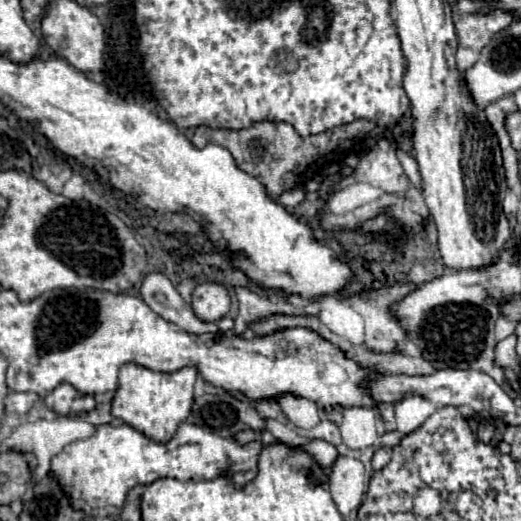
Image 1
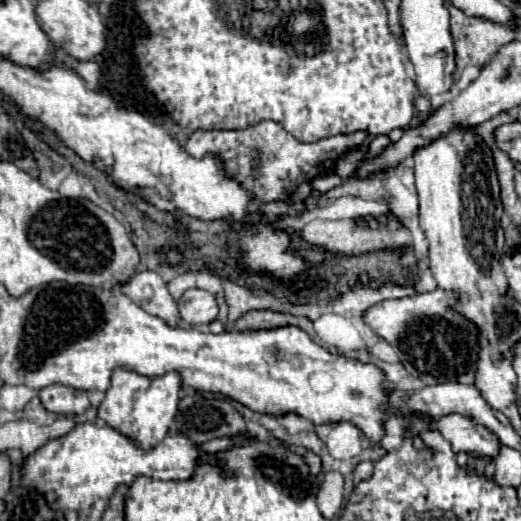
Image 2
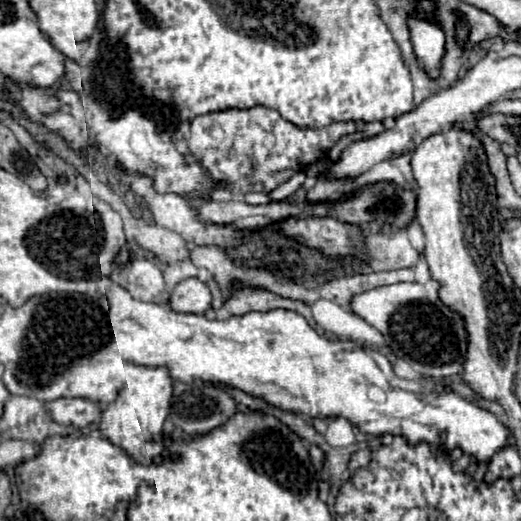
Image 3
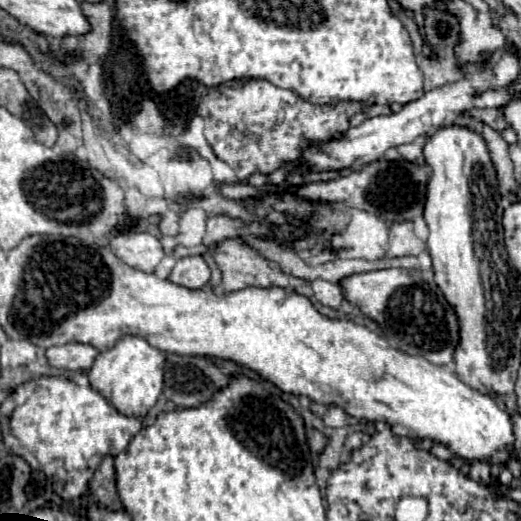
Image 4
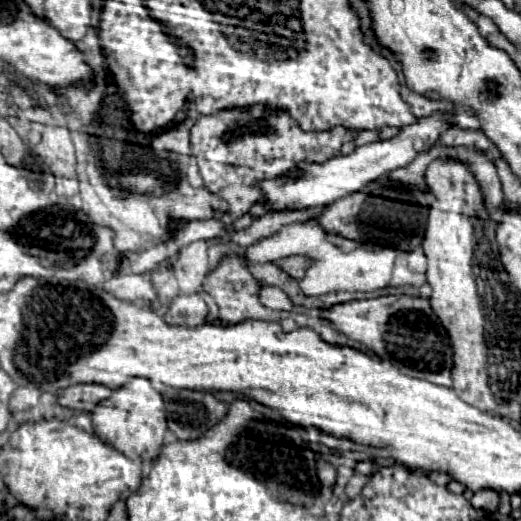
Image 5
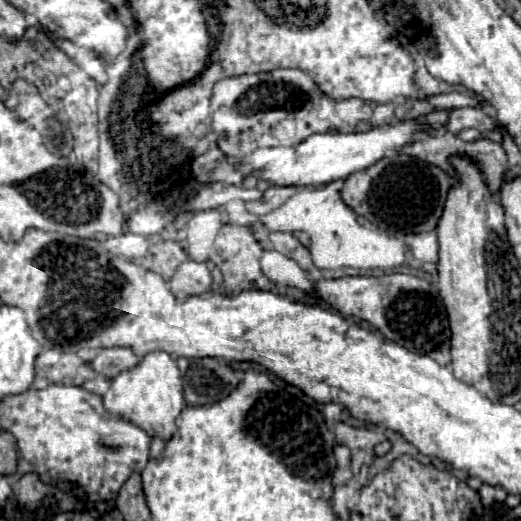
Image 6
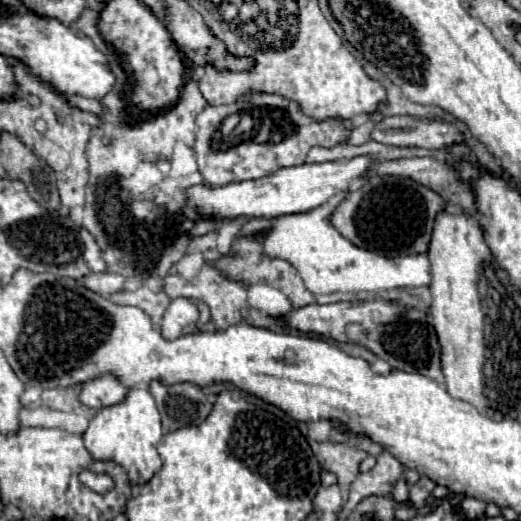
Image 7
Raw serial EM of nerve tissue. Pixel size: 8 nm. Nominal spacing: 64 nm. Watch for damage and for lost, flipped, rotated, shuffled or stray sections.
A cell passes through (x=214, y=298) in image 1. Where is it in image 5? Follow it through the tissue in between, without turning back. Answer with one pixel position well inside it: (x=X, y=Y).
(x=187, y=310)

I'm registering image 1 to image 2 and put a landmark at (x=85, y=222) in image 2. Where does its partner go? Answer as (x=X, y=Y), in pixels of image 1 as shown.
(x=89, y=224)

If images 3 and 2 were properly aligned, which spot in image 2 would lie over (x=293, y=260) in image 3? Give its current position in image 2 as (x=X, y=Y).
(x=296, y=271)

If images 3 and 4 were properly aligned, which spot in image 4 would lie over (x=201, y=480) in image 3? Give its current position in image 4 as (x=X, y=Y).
(x=195, y=455)

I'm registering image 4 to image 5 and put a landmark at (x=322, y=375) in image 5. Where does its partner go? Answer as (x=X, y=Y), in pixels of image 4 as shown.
(x=318, y=345)

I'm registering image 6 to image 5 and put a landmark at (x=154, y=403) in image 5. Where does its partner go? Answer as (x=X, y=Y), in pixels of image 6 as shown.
(x=174, y=372)

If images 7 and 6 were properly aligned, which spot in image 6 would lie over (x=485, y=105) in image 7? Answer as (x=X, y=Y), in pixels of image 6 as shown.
(x=506, y=89)

